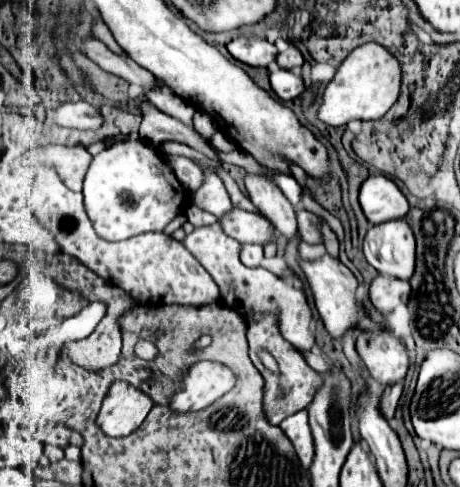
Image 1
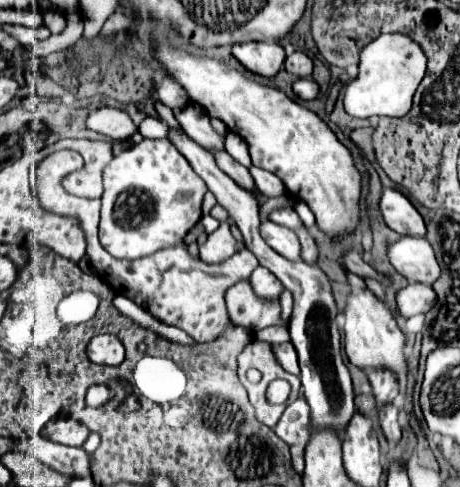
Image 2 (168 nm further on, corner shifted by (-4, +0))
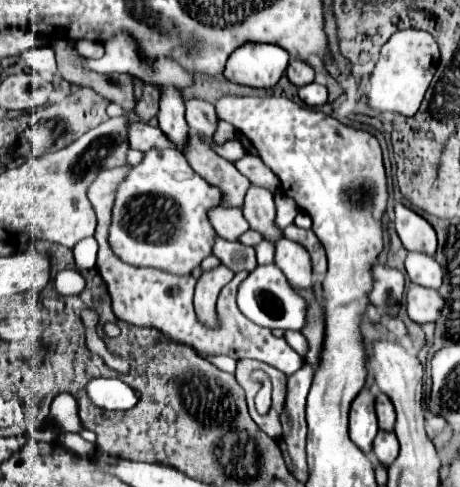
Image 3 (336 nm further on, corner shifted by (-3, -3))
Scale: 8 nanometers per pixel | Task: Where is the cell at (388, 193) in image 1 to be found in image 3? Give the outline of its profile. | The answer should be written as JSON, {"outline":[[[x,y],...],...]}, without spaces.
{"outline":[[[398,203],[394,209],[396,209],[394,227],[396,227],[396,233],[402,245],[408,251],[422,251],[422,253],[434,255],[436,253],[436,233],[432,225],[418,213],[414,213],[412,209],[404,207],[402,203]]]}

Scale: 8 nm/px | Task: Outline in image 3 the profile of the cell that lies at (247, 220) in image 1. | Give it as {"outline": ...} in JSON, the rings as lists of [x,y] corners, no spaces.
{"outline":[[[280,237],[274,243],[274,263],[282,269],[290,285],[294,287],[310,287],[312,285],[312,267],[310,267],[310,255],[308,251],[298,245],[296,241],[290,241],[286,237]]]}

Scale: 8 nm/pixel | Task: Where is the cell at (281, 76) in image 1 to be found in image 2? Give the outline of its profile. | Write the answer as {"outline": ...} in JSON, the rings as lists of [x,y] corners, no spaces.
{"outline":[[[297,78],[295,82],[293,82],[293,90],[295,90],[295,94],[299,96],[299,98],[303,98],[303,100],[313,100],[313,98],[317,98],[317,94],[319,94],[319,84],[311,78]]]}

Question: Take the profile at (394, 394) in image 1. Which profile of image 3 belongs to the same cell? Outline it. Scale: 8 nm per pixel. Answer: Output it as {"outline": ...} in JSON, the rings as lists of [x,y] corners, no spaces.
{"outline":[[[378,431],[374,439],[374,455],[384,465],[390,465],[398,457],[398,439],[394,431]]]}

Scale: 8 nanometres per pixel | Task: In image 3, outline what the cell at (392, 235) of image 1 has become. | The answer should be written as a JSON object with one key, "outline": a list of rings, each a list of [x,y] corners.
{"outline":[[[410,251],[406,261],[404,261],[404,267],[406,267],[410,281],[416,283],[416,285],[438,289],[440,283],[442,283],[442,267],[428,253]]]}

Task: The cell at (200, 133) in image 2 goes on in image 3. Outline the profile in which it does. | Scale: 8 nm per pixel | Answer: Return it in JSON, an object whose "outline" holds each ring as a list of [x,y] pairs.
{"outline":[[[198,135],[218,157],[222,157],[222,159],[226,159],[226,161],[238,161],[238,159],[242,159],[244,155],[246,155],[246,151],[242,149],[242,145],[240,145],[240,141],[238,139],[232,139],[232,141],[226,141],[226,143],[216,143],[212,137],[204,137],[204,135]]]}

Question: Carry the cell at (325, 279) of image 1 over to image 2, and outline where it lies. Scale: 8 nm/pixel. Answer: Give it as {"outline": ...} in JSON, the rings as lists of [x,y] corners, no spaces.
{"outline":[[[361,290],[351,294],[345,306],[345,352],[351,364],[357,368],[371,370],[389,370],[395,372],[401,380],[407,374],[407,356],[405,356],[405,334],[397,326],[387,304],[371,294],[371,290]]]}

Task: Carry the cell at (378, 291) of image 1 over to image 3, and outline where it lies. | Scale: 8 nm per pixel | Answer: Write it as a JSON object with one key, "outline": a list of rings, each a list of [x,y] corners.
{"outline":[[[412,285],[406,295],[406,311],[414,323],[434,323],[444,307],[444,299],[434,289]]]}

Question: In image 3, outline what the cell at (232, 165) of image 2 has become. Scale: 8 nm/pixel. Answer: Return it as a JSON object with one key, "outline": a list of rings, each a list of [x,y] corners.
{"outline":[[[250,185],[244,197],[244,219],[250,223],[254,231],[258,231],[264,239],[272,241],[282,237],[282,231],[274,227],[274,195],[258,185]]]}

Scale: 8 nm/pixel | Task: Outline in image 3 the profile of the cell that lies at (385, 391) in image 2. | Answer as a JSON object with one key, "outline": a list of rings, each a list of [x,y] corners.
{"outline":[[[384,393],[376,395],[376,415],[378,415],[380,429],[384,429],[384,431],[392,431],[394,429],[394,419],[396,419],[394,405],[392,405],[390,397],[386,397]]]}

